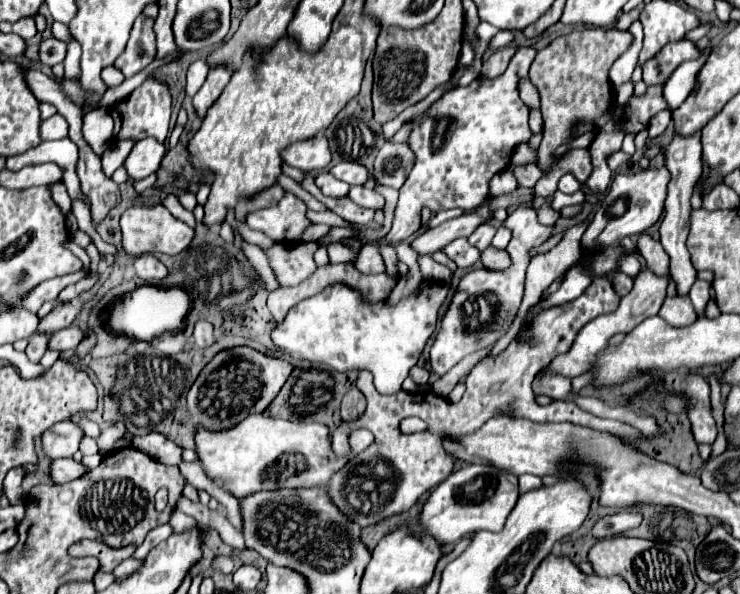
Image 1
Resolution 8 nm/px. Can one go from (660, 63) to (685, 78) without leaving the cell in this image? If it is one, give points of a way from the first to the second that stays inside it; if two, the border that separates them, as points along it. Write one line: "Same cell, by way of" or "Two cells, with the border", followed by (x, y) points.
Two cells, with the border (662, 85), (665, 85), (667, 83), (667, 80), (671, 77), (671, 74), (675, 72), (675, 70), (683, 62), (699, 59), (702, 56), (702, 51)

